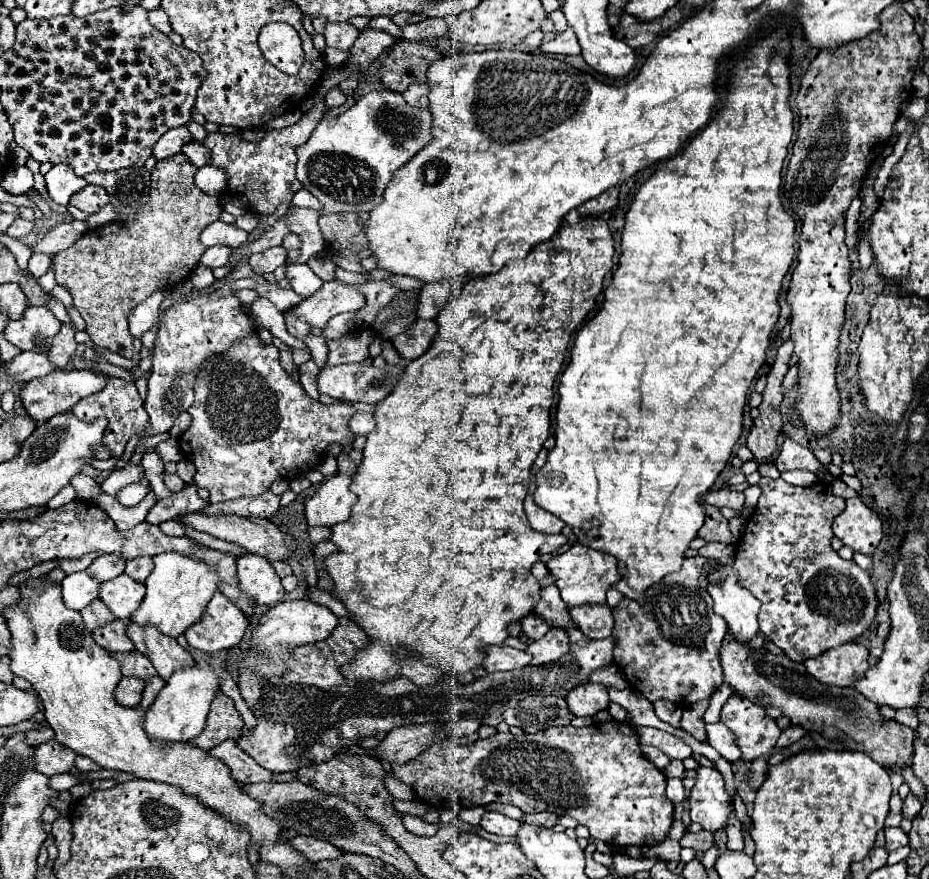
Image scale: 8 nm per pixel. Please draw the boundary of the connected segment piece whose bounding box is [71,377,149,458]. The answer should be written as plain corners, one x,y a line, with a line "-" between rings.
111,377
103,391
89,395
89,397
83,397
71,411
82,421
93,421
97,417
107,417
109,425
105,429
103,445
111,451
112,456
118,458
123,455
129,437
145,435
145,425
149,425
147,413
143,409
143,399
139,397
135,383
125,381
125,379
117,379
117,377

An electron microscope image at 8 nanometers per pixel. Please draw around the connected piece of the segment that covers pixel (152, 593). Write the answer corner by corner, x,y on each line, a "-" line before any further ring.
161,553
159,557
153,557
153,561
155,561
155,569
145,581
145,587
147,587
145,599
139,605
137,613
131,615
131,621
137,625
151,625
159,629
163,635
177,639
195,621
203,617
203,611
219,585
219,577
211,569
211,565
203,563
197,557

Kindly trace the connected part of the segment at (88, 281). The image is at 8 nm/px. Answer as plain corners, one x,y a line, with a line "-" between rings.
183,153
157,161
151,171
151,197
131,223
115,221
89,229
69,249
53,255
55,279
71,293
95,345
139,361
141,353
133,349
127,325
129,311
163,287
175,289
195,271
205,251
199,235
223,211
217,197
205,195
193,183
195,171

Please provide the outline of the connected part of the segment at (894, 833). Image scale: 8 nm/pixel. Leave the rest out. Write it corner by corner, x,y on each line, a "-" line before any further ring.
887,827
885,829
885,851
891,853
903,845
907,845
909,839
907,835
901,831
901,827

